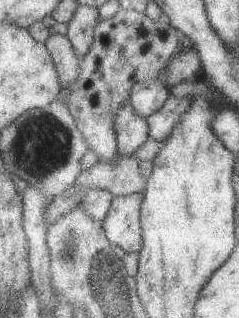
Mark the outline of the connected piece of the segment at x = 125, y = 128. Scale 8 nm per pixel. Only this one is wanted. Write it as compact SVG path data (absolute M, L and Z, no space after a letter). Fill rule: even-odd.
M129 97L118 107L114 115L113 129L117 151L124 156L133 154L148 137L146 119L135 113Z

